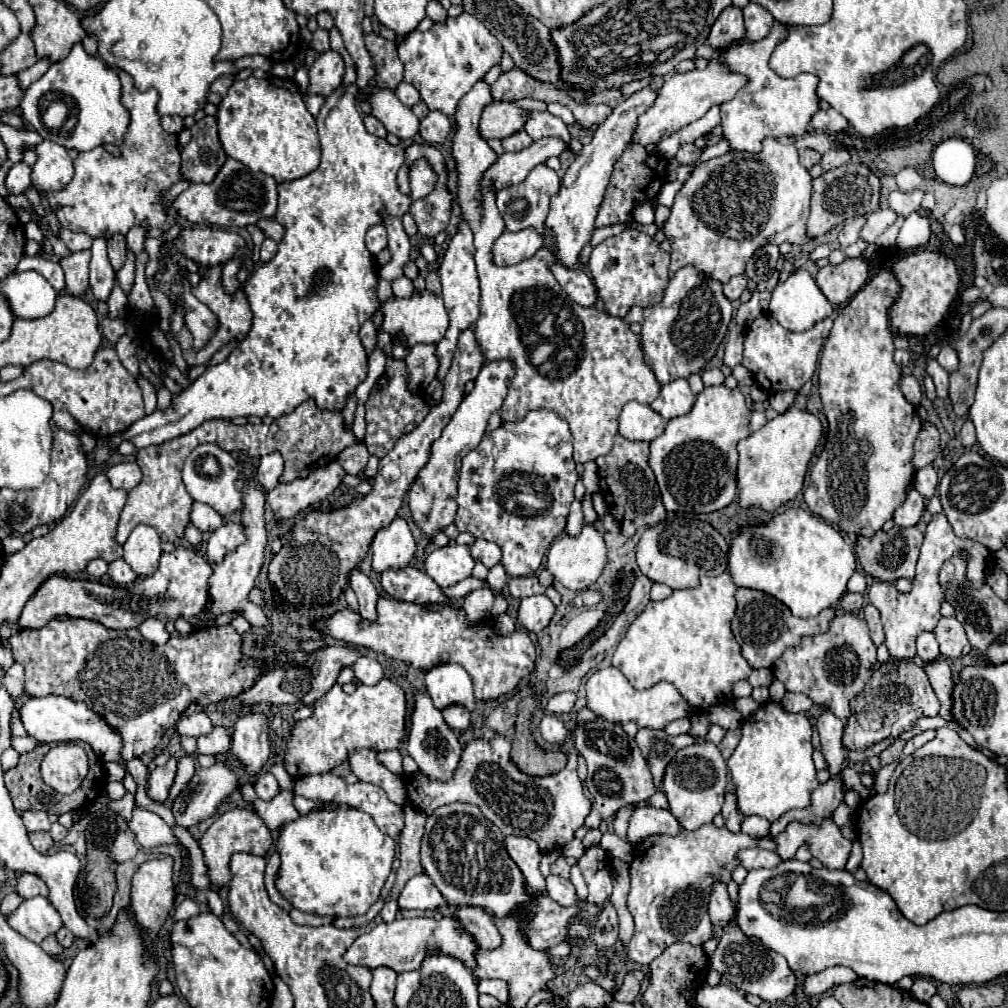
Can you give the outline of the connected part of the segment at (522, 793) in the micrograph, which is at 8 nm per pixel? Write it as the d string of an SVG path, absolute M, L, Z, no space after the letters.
M495 734L491 740L475 738L471 740L461 754L459 766L455 774L447 782L431 780L423 772L415 772L407 776L401 766L399 750L379 752L377 758L387 770L399 774L405 782L405 790L409 802L431 816L439 806L447 806L453 802L475 804L483 812L483 816L499 826L499 830L507 836L527 836L539 844L541 852L561 850L565 844L573 840L573 834L591 810L591 800L587 798L581 780L577 776L577 752L569 752L567 766L551 776L529 776L521 772L515 762L509 758L511 740L503 734Z

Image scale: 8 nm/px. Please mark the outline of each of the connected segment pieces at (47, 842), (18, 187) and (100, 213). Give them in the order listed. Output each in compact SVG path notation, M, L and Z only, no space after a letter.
M35 832L35 834L29 834L29 840L33 844L33 848L41 854L45 854L51 846L53 846L53 840L49 836L49 832Z
M25 162L13 164L13 168L11 168L9 174L7 174L5 186L7 186L9 194L13 194L13 196L25 194L29 188L33 188L33 182L31 182L31 168L29 168Z
M121 72L123 96L121 102L131 114L131 124L125 134L125 144L119 148L119 156L105 152L105 148L93 148L81 152L75 158L75 176L63 190L47 192L47 202L55 210L59 224L73 232L85 232L91 238L109 238L113 226L147 226L167 230L175 218L175 210L167 216L163 212L161 194L179 182L179 148L177 136L167 134L161 128L159 114L155 112L159 92L139 92L133 86L129 74Z

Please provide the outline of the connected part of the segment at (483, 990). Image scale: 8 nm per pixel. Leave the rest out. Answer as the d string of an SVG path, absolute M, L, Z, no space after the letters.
M481 980L479 994L489 994L497 998L501 1004L507 1004L507 982L503 980Z

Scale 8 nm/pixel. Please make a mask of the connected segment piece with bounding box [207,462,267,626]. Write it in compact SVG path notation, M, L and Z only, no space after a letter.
M239 462L241 472L249 476L247 486L239 484L239 488L243 490L243 514L241 514L241 524L247 528L247 540L237 546L231 554L227 554L227 558L223 558L223 562L213 566L213 574L209 578L209 604L207 604L207 618L217 618L221 614L227 612L239 612L251 626L263 626L267 624L265 614L261 612L259 606L255 606L249 600L249 592L255 586L255 578L259 576L259 570L263 566L263 552L265 552L265 544L267 544L267 532L265 532L265 494L257 488L257 482L251 476L251 466L247 466L245 462Z

